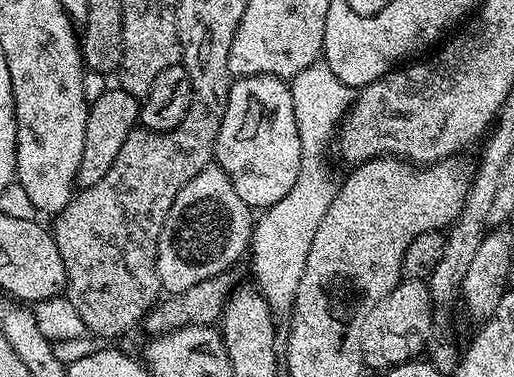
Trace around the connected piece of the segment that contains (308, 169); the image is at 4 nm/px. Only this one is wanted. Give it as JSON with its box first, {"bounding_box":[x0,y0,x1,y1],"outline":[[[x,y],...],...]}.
{"bounding_box":[251,62,355,317],"outline":[[[324,62],[312,64],[298,76],[292,77],[293,105],[295,106],[295,126],[299,126],[299,146],[301,147],[301,169],[299,178],[295,178],[295,186],[287,190],[279,202],[264,209],[256,217],[251,237],[251,256],[253,252],[253,272],[257,275],[256,287],[264,294],[274,317],[288,317],[293,310],[295,294],[299,290],[299,278],[303,278],[303,266],[307,266],[307,254],[311,251],[311,241],[319,230],[319,222],[323,222],[323,214],[327,214],[327,206],[331,206],[335,191],[335,180],[329,177],[329,168],[325,165],[325,151],[334,143],[339,132],[339,125],[345,119],[345,113],[355,99],[354,89],[349,88],[335,74],[331,74]]]}

